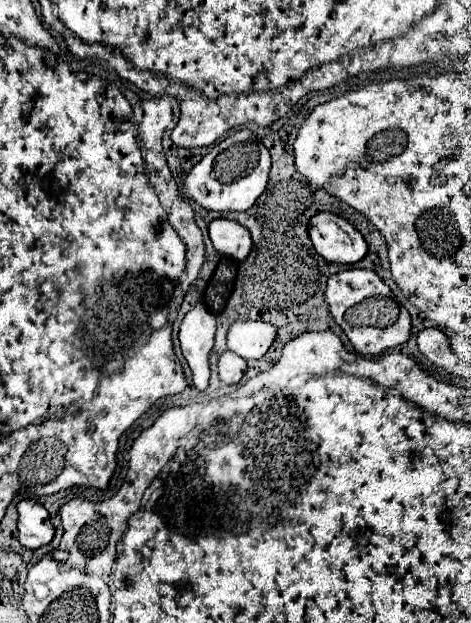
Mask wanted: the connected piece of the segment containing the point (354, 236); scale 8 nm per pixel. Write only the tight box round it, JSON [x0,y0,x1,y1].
[308,214,368,264]

